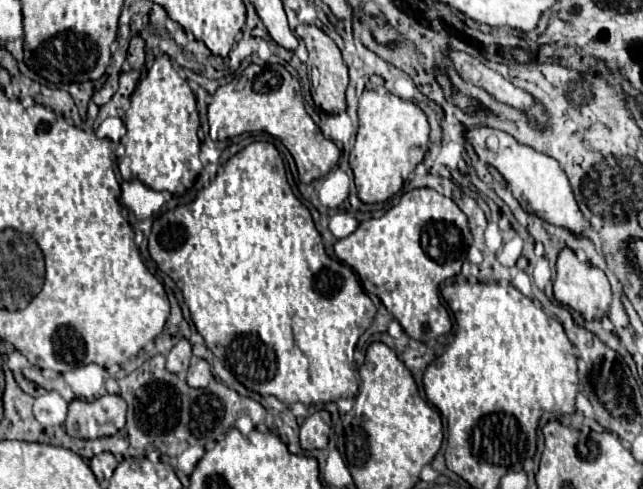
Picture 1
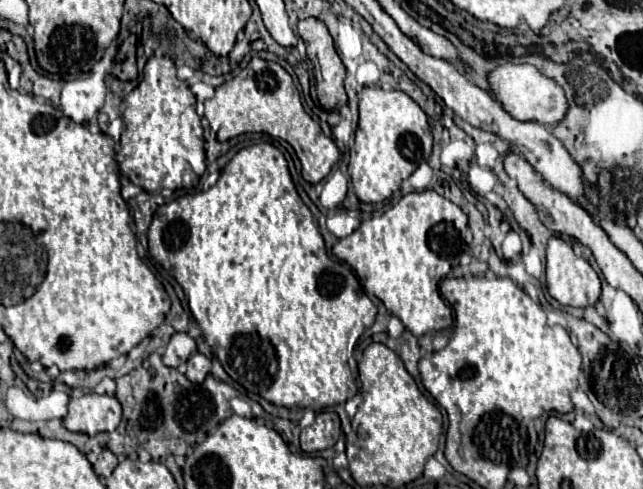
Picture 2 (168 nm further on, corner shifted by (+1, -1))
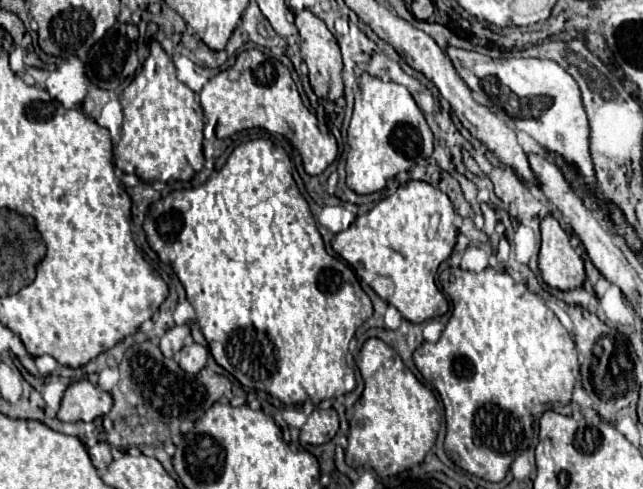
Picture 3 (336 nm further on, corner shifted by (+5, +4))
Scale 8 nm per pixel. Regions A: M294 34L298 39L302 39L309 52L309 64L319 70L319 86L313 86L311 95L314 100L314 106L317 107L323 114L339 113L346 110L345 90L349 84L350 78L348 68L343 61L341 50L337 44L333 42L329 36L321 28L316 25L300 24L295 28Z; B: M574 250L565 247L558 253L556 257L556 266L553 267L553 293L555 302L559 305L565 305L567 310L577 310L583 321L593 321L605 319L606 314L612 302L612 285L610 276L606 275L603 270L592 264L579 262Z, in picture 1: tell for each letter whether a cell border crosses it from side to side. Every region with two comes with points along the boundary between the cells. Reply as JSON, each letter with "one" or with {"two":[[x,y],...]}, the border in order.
{"A":"one","B":"one"}

